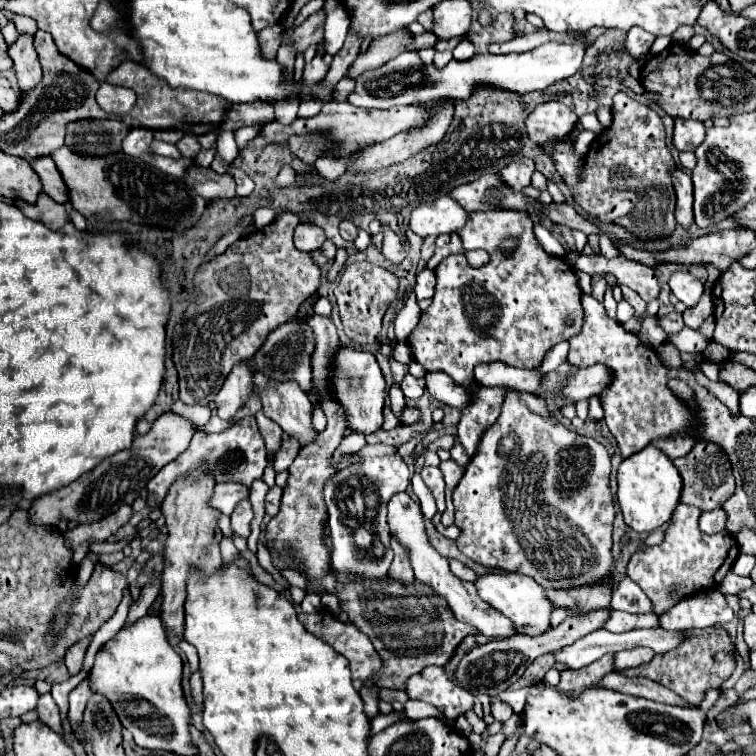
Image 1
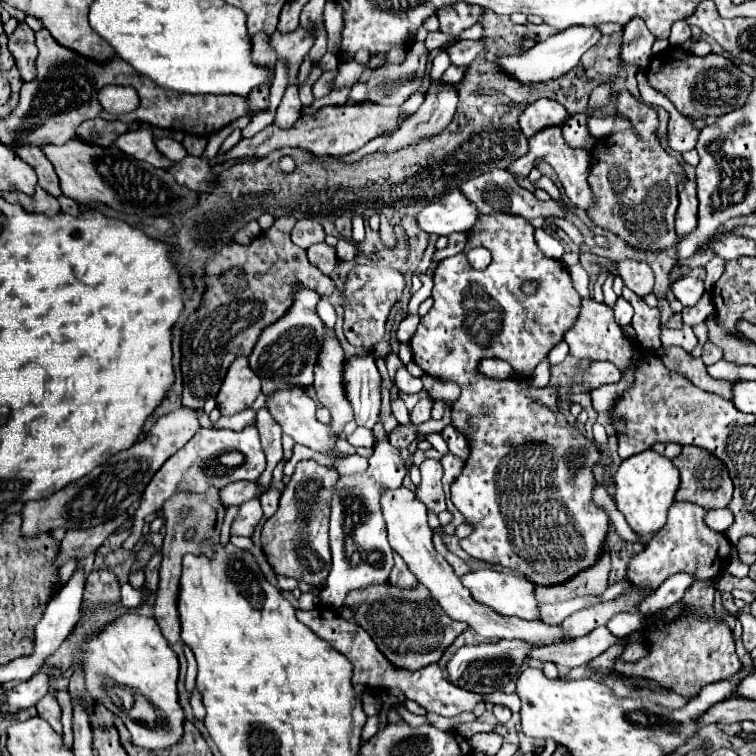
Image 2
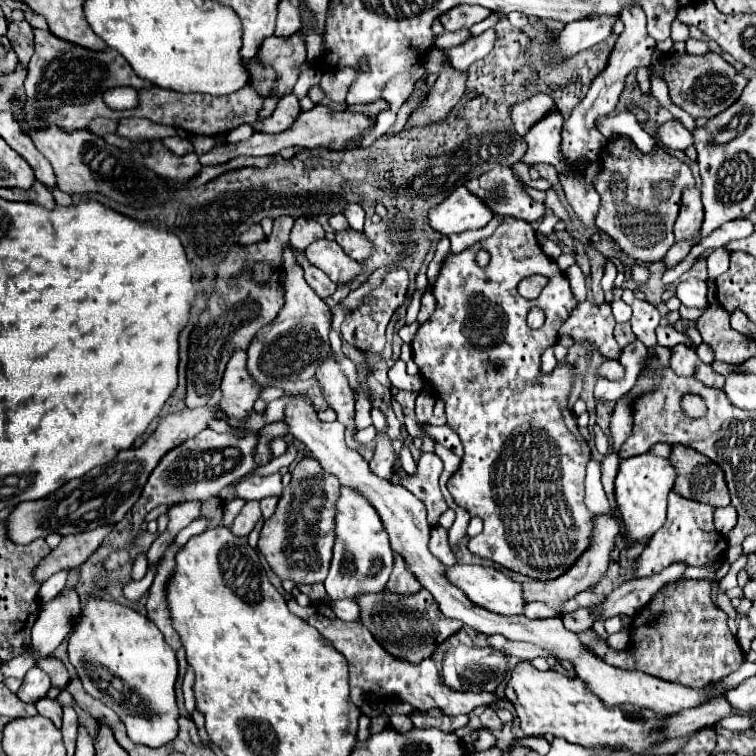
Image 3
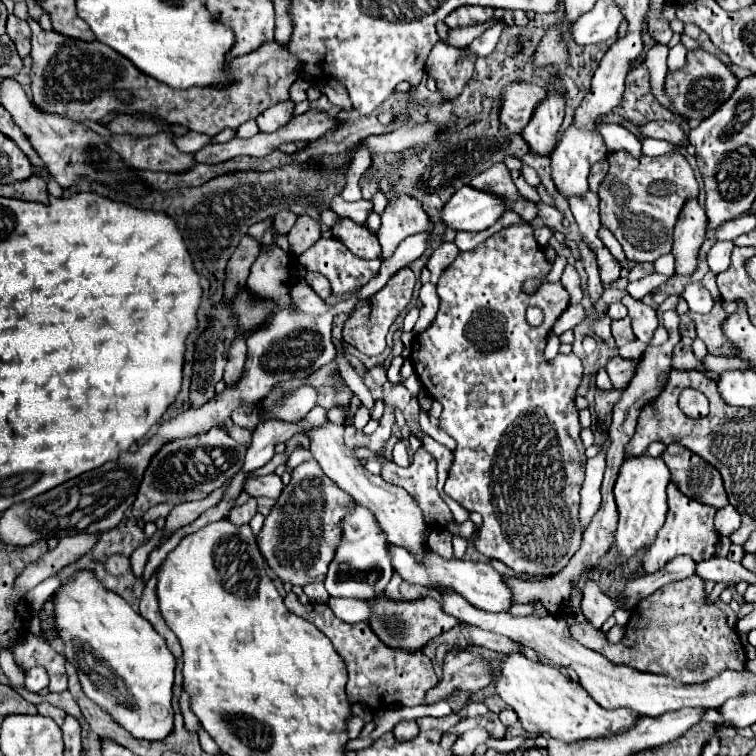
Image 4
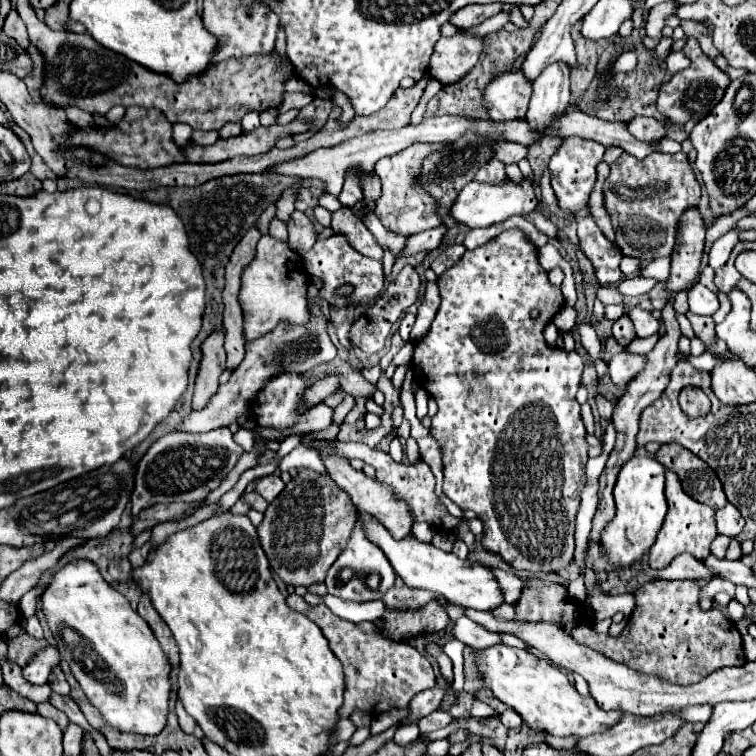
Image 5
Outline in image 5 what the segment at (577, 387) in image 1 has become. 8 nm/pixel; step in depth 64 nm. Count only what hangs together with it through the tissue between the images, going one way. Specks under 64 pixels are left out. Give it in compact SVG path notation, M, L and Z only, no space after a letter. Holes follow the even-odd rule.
M620 352L616 354L608 366L610 366L610 378L616 386L626 386L646 364L646 358L632 352Z

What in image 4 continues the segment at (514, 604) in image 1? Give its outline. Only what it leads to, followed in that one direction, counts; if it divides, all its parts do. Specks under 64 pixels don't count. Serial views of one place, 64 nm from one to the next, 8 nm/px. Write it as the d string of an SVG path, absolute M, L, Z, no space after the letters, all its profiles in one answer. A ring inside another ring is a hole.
M388 544L388 554L392 560L392 568L408 582L408 584L420 584L426 588L438 588L442 592L456 592L464 600L468 600L472 606L486 610L486 612L506 612L512 604L512 594L508 586L502 582L502 574L496 572L490 564L484 562L470 562L470 560L458 560L458 558L442 558L440 554L432 550L424 550L424 556L418 558L408 548Z

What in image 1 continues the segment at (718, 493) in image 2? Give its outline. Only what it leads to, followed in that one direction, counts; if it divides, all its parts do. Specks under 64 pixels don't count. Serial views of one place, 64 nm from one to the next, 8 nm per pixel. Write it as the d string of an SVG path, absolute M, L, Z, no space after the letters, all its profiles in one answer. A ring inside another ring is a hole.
M694 444L694 448L686 456L674 460L674 466L678 468L684 482L680 496L684 504L696 506L700 510L714 510L714 508L722 508L722 504L734 492L732 468L728 464L728 458L720 452L720 448L716 448L716 444Z

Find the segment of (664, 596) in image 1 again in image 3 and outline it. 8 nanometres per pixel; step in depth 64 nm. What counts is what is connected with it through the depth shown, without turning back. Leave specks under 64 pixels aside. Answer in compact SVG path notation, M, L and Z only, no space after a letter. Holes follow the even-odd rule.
M674 490L668 496L668 520L666 524L650 538L644 552L638 556L636 564L636 576L652 576L666 568L668 564L676 560L684 560L690 566L702 566L712 564L722 558L722 552L726 548L726 540L714 530L714 508L696 500L686 500L684 496L676 494Z

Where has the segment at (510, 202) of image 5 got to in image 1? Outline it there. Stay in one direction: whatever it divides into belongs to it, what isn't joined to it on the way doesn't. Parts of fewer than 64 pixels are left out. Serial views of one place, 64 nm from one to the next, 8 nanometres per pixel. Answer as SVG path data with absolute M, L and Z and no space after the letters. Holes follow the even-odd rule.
M440 196L436 202L420 204L412 210L410 228L424 238L452 234L468 222L468 216L470 214L452 196Z

